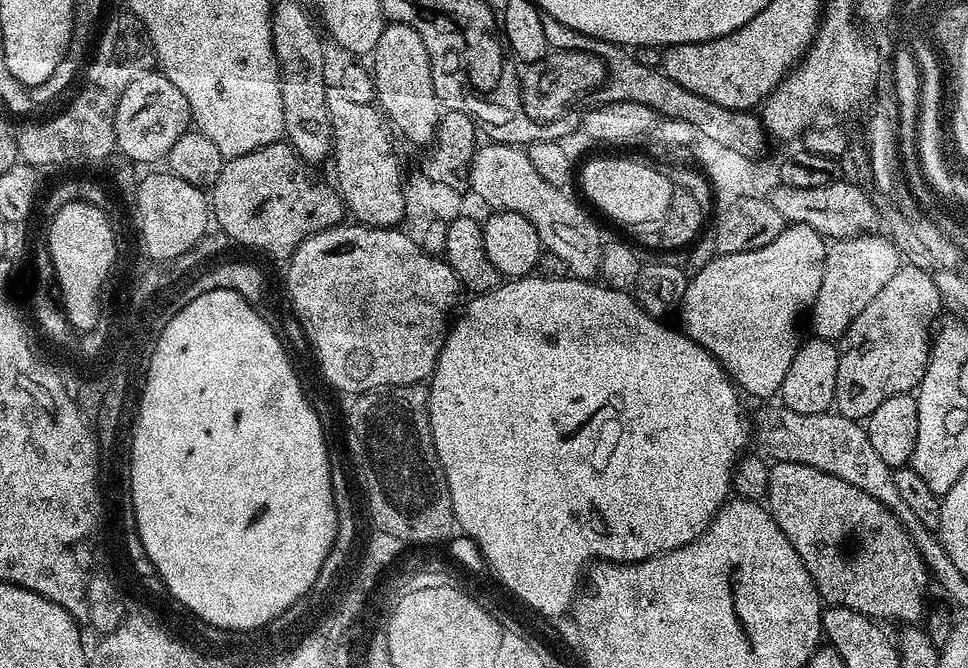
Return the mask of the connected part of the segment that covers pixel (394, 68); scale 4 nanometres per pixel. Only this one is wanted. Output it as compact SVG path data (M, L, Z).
M385 23L382 38L378 38L378 46L370 54L370 67L372 76L375 78L378 107L390 121L391 127L400 128L401 134L412 144L421 144L421 146L431 144L432 139L436 137L436 128L440 124L442 105L436 96L430 74L430 54L426 50L426 42L422 42L418 30L414 30L409 24Z

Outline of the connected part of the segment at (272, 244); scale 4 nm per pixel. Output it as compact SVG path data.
M287 142L225 159L222 174L210 189L210 212L215 223L220 223L219 231L236 244L288 258L307 236L341 223L346 216L344 197L331 183L315 180L307 170L305 161Z

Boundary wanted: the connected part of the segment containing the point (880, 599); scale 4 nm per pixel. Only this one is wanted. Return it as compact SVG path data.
M782 461L769 467L766 507L790 546L798 550L798 558L802 558L825 605L858 610L877 622L897 620L900 626L916 626L925 619L930 575L921 549L916 549L897 513L878 498L814 466Z

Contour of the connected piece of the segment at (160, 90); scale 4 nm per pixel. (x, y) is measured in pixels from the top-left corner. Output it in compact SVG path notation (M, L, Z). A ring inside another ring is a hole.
M153 70L134 78L134 82L126 86L126 94L122 94L122 99L118 101L118 110L114 114L116 147L120 156L129 156L136 164L156 166L159 165L156 164L159 160L161 163L167 157L170 146L174 146L174 142L178 142L178 138L182 138L182 134L189 131L191 124L192 111L182 90L178 90L178 86L174 86L174 82L170 82L170 78L166 78L163 72Z

